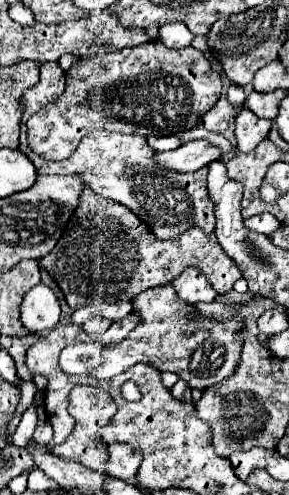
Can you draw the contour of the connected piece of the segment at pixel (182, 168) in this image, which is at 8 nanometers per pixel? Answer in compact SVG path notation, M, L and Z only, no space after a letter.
M205 139L191 141L191 143L185 143L181 147L173 149L173 151L159 151L153 155L153 161L159 167L173 169L179 173L197 171L197 169L209 165L213 159L219 159L219 149L213 147Z

